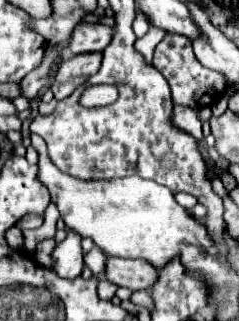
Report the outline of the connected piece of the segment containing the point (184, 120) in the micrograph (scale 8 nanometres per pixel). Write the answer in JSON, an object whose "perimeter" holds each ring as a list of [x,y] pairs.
{"perimeter":[[[173,106],[173,124],[191,134],[193,138],[197,140],[203,140],[203,130],[201,130],[201,120],[197,120],[197,114],[193,108],[187,108],[187,106]]]}

